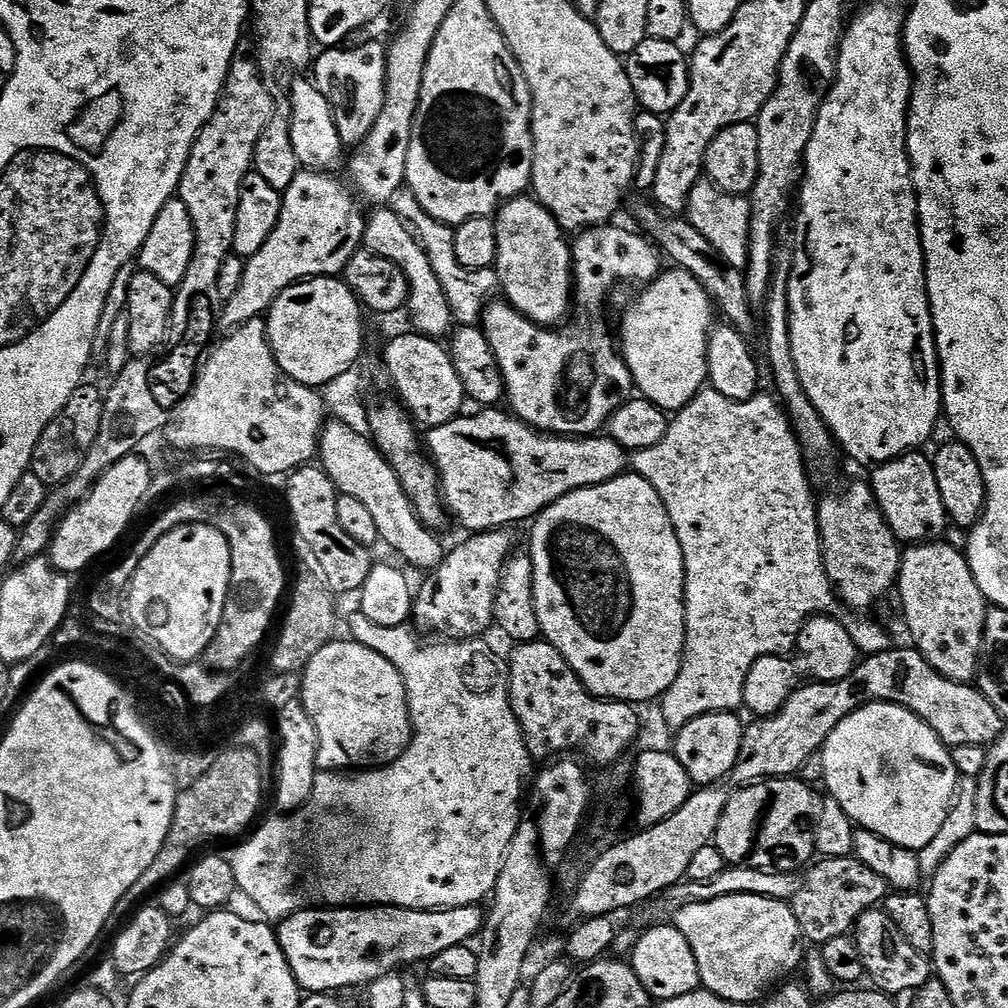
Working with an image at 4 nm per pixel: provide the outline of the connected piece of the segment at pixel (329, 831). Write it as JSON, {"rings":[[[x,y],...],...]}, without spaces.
{"rings":[[[359,610],[353,612],[353,616],[348,620],[348,628],[352,631],[349,632],[351,639],[378,654],[382,654],[382,658],[394,662],[398,674],[402,674],[402,682],[406,686],[408,709],[412,719],[412,740],[408,743],[408,749],[390,765],[371,770],[321,771],[314,782],[312,799],[300,811],[284,818],[284,821],[277,828],[271,828],[268,824],[262,825],[260,829],[257,827],[243,841],[245,844],[236,853],[231,853],[230,859],[237,889],[242,893],[242,896],[244,892],[246,899],[252,900],[253,906],[261,912],[259,915],[268,922],[279,922],[300,911],[301,908],[313,906],[393,904],[399,908],[417,908],[423,912],[435,912],[437,908],[465,908],[471,904],[479,905],[481,902],[487,901],[495,893],[496,883],[502,874],[502,862],[506,858],[506,850],[520,825],[522,805],[526,800],[524,787],[527,784],[529,787],[534,776],[534,768],[532,772],[534,761],[532,755],[528,753],[520,723],[508,697],[507,663],[502,659],[502,656],[500,660],[499,654],[490,645],[483,644],[485,641],[480,638],[471,640],[436,638],[433,639],[433,644],[424,644],[420,648],[419,638],[421,639],[421,637],[408,624],[377,626],[374,622],[370,622],[370,618],[366,618],[364,612]]]}

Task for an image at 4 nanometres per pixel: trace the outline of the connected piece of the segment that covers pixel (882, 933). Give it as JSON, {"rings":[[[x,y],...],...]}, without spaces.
{"rings":[[[877,906],[869,912],[863,912],[856,920],[854,935],[867,979],[872,979],[879,991],[887,992],[893,998],[899,997],[899,992],[915,994],[933,979],[934,965],[931,959],[925,953],[916,952],[914,946],[910,946],[910,942],[898,934],[894,922],[890,922],[883,907]]]}

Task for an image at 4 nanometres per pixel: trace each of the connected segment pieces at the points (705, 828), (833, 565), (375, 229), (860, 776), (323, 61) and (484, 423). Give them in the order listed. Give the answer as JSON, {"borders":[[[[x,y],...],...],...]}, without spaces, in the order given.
{"borders":[[[[724,786],[701,787],[699,790],[693,791],[692,797],[674,814],[670,814],[670,818],[649,828],[636,830],[629,840],[621,839],[612,849],[606,851],[606,854],[602,854],[590,866],[570,899],[568,912],[573,916],[573,921],[583,922],[594,916],[611,917],[612,912],[618,911],[619,908],[632,908],[635,904],[650,899],[651,896],[659,897],[670,886],[681,883],[687,877],[695,852],[702,850],[702,846],[713,843],[720,815],[728,804],[729,795],[729,789],[724,789]]],[[[871,483],[852,484],[849,488],[840,488],[836,496],[828,496],[819,501],[816,517],[820,527],[820,544],[824,555],[826,574],[836,590],[839,603],[848,610],[868,610],[872,608],[888,591],[895,589],[900,575],[902,544],[890,530],[882,510],[872,493]]],[[[380,206],[375,211],[373,216],[367,217],[364,225],[363,251],[394,262],[394,266],[398,266],[402,274],[406,274],[408,283],[406,312],[412,315],[411,327],[422,336],[447,337],[454,328],[452,307],[448,305],[448,299],[442,290],[442,282],[438,282],[438,274],[434,274],[430,266],[430,258],[426,258],[426,250],[422,250],[420,241],[416,239],[411,228],[402,222],[402,218],[398,218],[398,214],[393,212],[391,207]]],[[[873,702],[867,704],[865,708],[854,710],[846,718],[842,718],[842,722],[838,722],[838,726],[834,726],[834,730],[829,734],[828,741],[824,743],[822,751],[824,753],[823,787],[828,787],[827,795],[836,800],[838,806],[842,806],[842,810],[848,815],[853,825],[859,826],[863,831],[878,834],[903,848],[919,850],[930,846],[931,840],[934,839],[934,834],[938,834],[938,830],[942,830],[942,822],[946,822],[948,812],[952,808],[952,802],[956,799],[958,777],[948,745],[940,741],[938,734],[934,734],[934,730],[930,730],[928,723],[922,718],[918,718],[910,710],[903,708],[900,704]]],[[[376,40],[348,47],[324,48],[321,56],[319,53],[315,57],[314,83],[326,102],[330,102],[334,126],[338,126],[338,138],[342,138],[346,146],[358,146],[370,134],[374,122],[378,122],[378,114],[382,114],[388,53],[385,45]]],[[[496,406],[489,407],[487,410],[480,410],[477,416],[468,416],[469,414],[461,414],[455,420],[446,422],[437,428],[427,429],[426,432],[426,452],[430,457],[431,463],[435,467],[435,474],[439,477],[440,494],[444,497],[445,509],[465,528],[465,533],[475,534],[477,532],[494,532],[497,530],[507,529],[507,524],[516,524],[519,520],[525,522],[531,521],[549,508],[554,502],[558,502],[558,498],[562,498],[566,494],[570,494],[574,490],[582,490],[590,486],[598,486],[610,482],[614,478],[625,475],[626,469],[630,464],[629,453],[616,440],[612,439],[608,434],[597,434],[595,436],[585,436],[583,438],[569,438],[567,436],[554,436],[538,432],[528,424],[524,424],[517,420],[515,416],[507,411],[499,412],[501,409]]]]}

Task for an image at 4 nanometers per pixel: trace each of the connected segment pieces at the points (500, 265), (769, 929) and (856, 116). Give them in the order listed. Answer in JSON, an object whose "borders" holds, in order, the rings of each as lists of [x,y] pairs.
{"borders":[[[[532,196],[516,197],[501,205],[494,226],[498,238],[494,271],[503,297],[540,327],[559,327],[574,302],[571,245],[562,227]]],[[[727,896],[710,902],[687,904],[675,909],[674,916],[675,928],[690,942],[690,950],[694,950],[701,985],[723,1000],[738,1002],[742,1006],[755,1000],[763,1001],[770,990],[787,981],[791,977],[788,975],[804,963],[806,941],[802,926],[798,926],[798,918],[794,918],[791,903],[765,896]]],[[[872,4],[869,8],[861,7],[847,21],[844,29],[844,36],[840,40],[840,58],[836,62],[836,81],[832,84],[832,89],[828,92],[828,97],[824,99],[824,105],[820,107],[820,113],[816,116],[816,125],[812,131],[812,137],[808,143],[808,148],[804,152],[804,163],[802,165],[802,179],[798,185],[798,207],[796,212],[796,253],[792,256],[792,268],[788,272],[788,309],[790,310],[790,350],[794,354],[794,366],[798,366],[798,378],[802,382],[802,390],[810,398],[812,405],[818,410],[818,414],[826,422],[826,426],[832,432],[837,445],[852,460],[857,460],[860,464],[875,466],[885,464],[899,456],[905,456],[907,452],[914,452],[923,449],[932,438],[934,422],[942,415],[942,389],[940,387],[940,362],[936,359],[936,335],[932,329],[932,309],[928,307],[928,287],[924,281],[924,251],[920,245],[920,222],[916,215],[916,188],[912,185],[912,164],[908,161],[908,101],[912,98],[913,74],[908,66],[904,55],[902,37],[904,34],[905,13],[899,12],[892,4]]]]}

